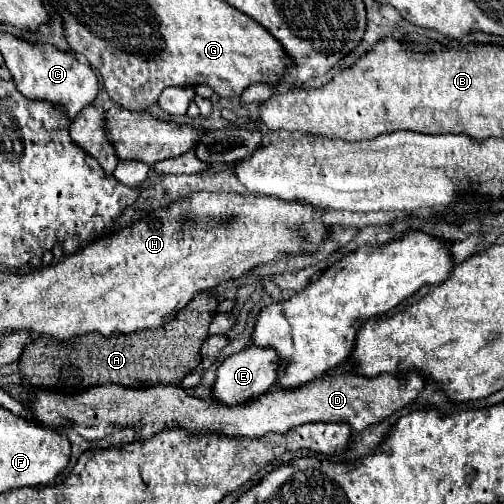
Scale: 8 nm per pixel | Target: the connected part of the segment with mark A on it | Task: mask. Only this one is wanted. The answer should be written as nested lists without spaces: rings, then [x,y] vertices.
[[[212,291],[198,293],[174,319],[154,331],[118,333],[104,337],[88,333],[68,341],[52,337],[32,339],[20,357],[22,383],[32,387],[48,387],[52,391],[78,391],[82,387],[116,383],[126,387],[178,385],[184,375],[200,365],[200,347],[208,337],[208,325],[218,311],[218,297]]]

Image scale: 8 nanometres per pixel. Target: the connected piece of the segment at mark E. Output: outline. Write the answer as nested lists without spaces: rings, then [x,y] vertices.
[[[252,345],[236,355],[230,355],[218,367],[218,377],[214,383],[212,397],[218,397],[222,403],[236,405],[236,403],[244,403],[250,397],[264,395],[266,391],[272,389],[274,383],[278,383],[278,369],[280,369],[280,359],[272,347],[254,347]]]

